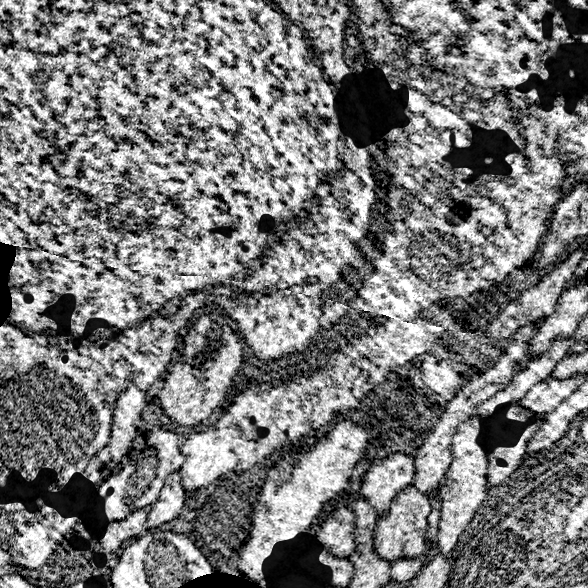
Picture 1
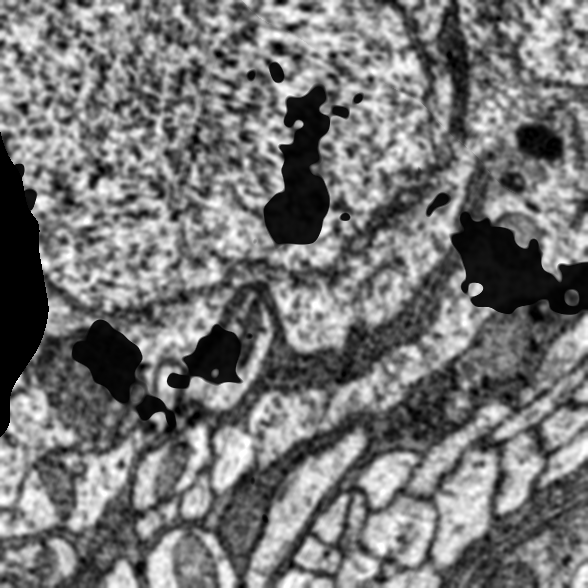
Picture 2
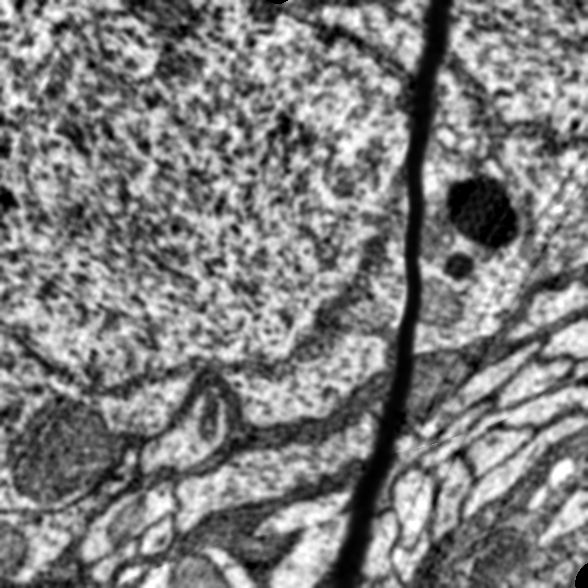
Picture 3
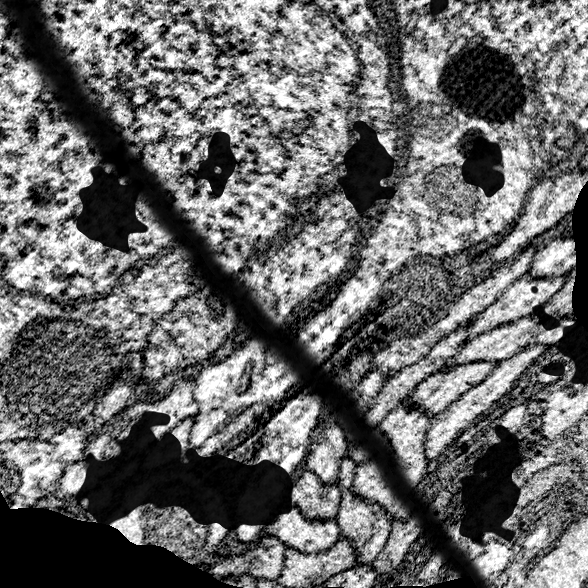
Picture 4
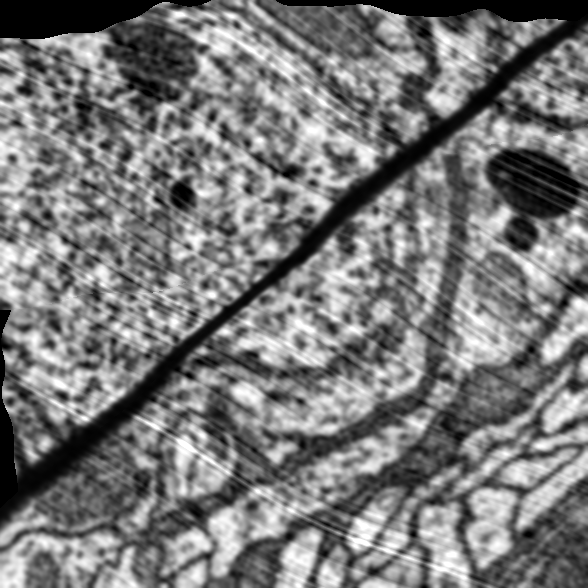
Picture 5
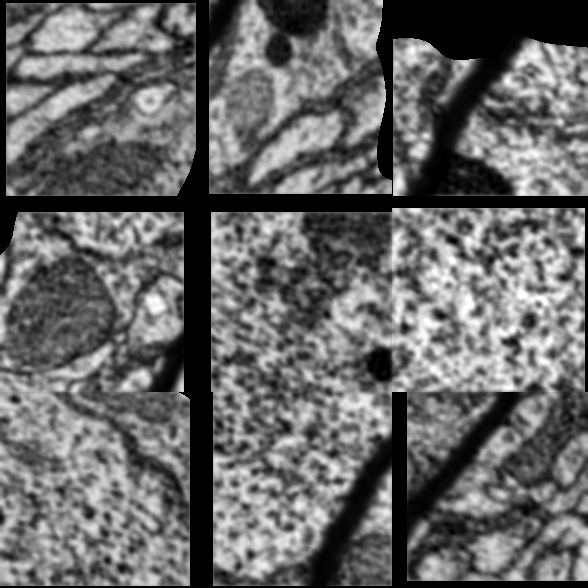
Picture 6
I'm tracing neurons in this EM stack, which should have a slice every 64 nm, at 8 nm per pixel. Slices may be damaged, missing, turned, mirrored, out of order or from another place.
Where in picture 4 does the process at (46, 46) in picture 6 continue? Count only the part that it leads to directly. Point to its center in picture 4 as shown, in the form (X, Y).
(525, 298)

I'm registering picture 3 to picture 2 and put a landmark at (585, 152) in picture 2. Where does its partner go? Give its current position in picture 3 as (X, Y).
(530, 230)

